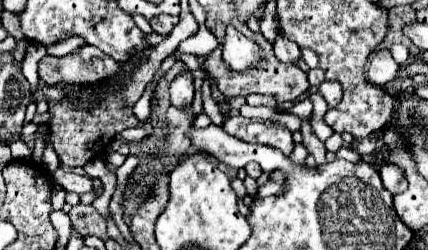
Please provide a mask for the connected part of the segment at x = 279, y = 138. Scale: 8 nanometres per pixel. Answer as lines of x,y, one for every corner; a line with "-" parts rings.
230,116
224,120
222,128
228,134
234,134
236,138
242,138
246,142
262,142
270,146
278,146
284,154
290,154
294,150
292,132
270,120
258,120
258,118
244,118
244,116

